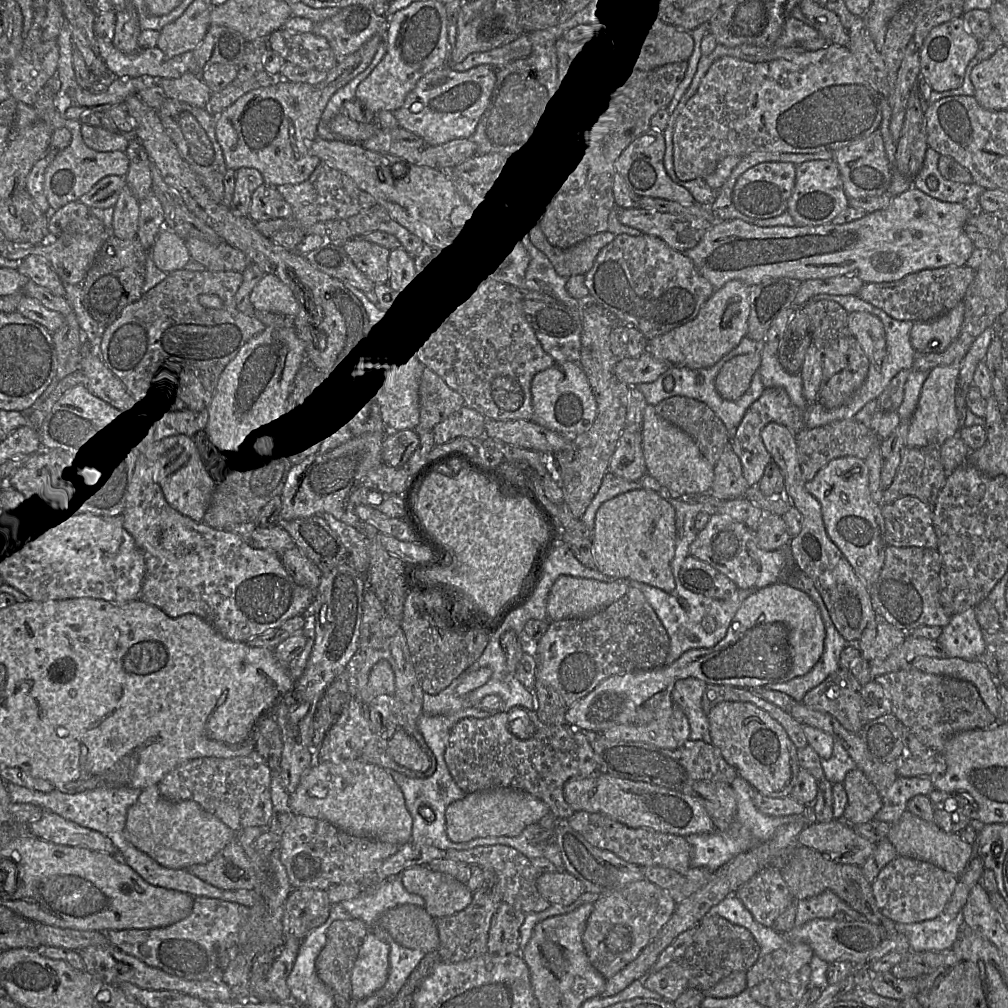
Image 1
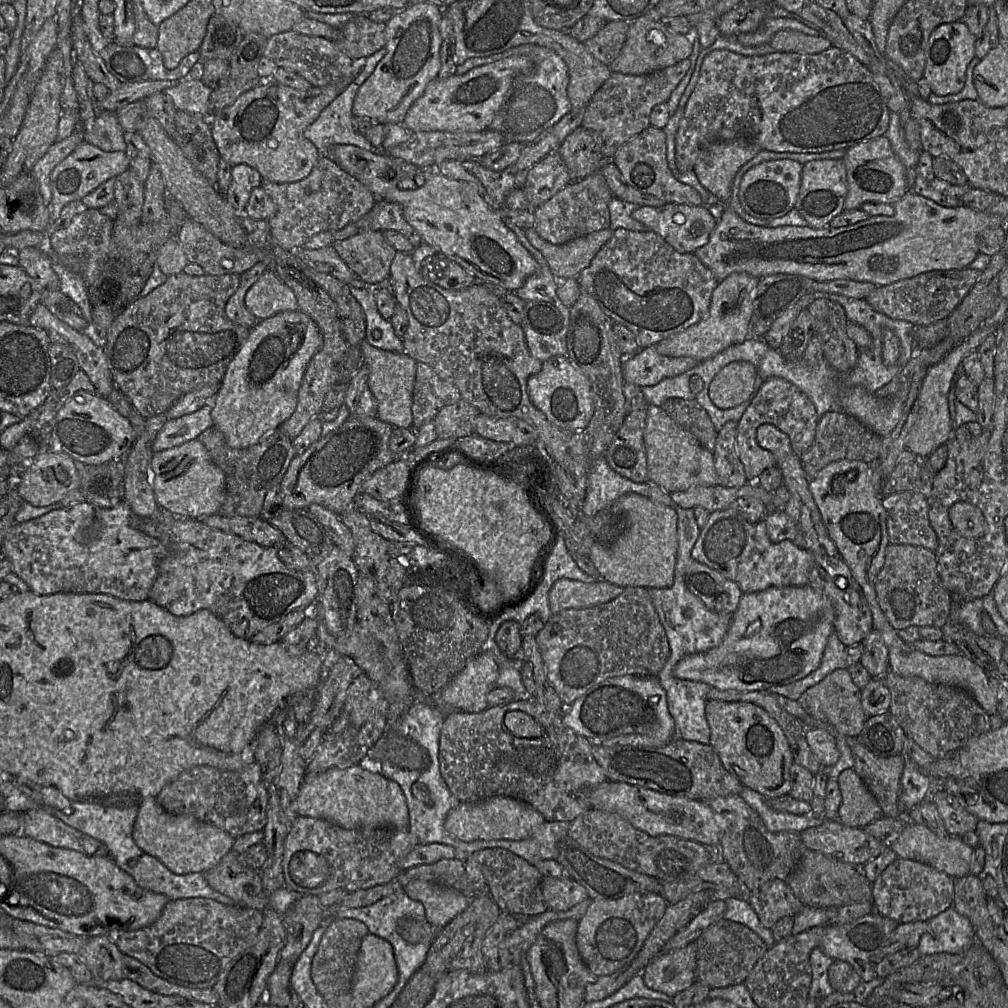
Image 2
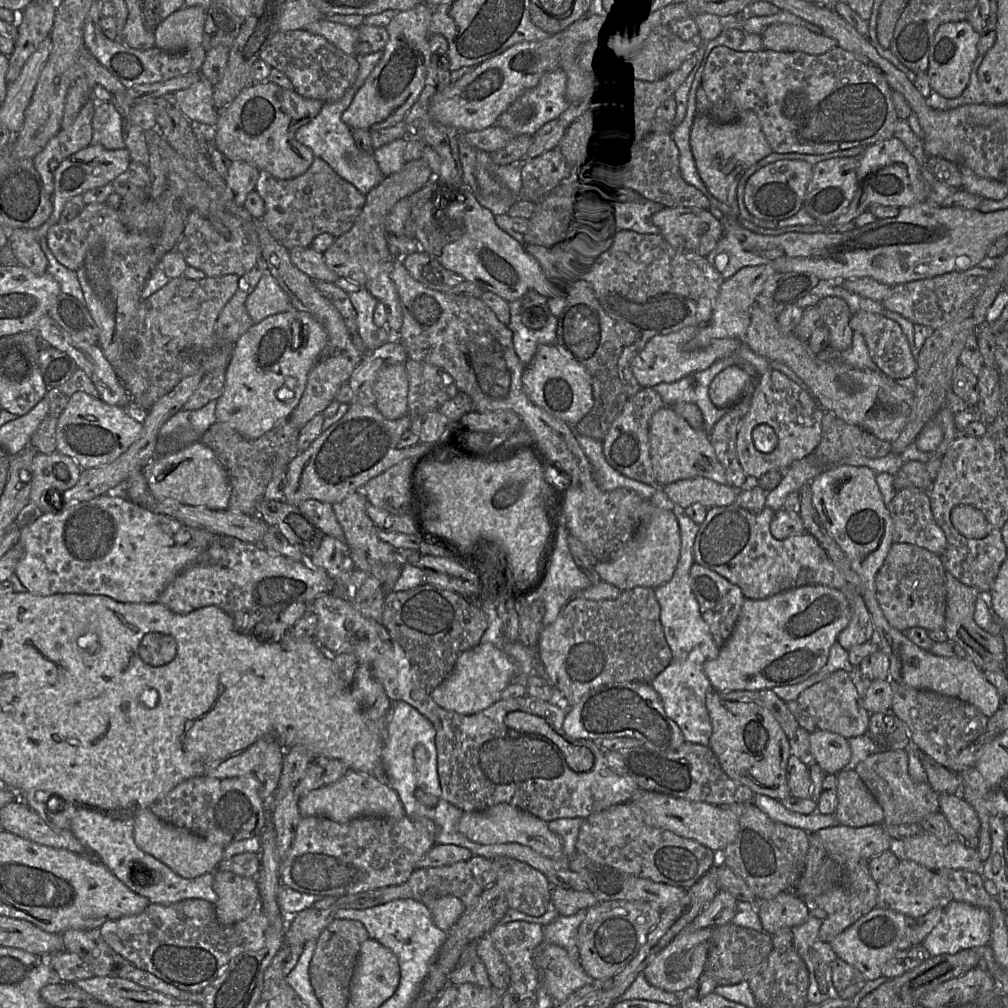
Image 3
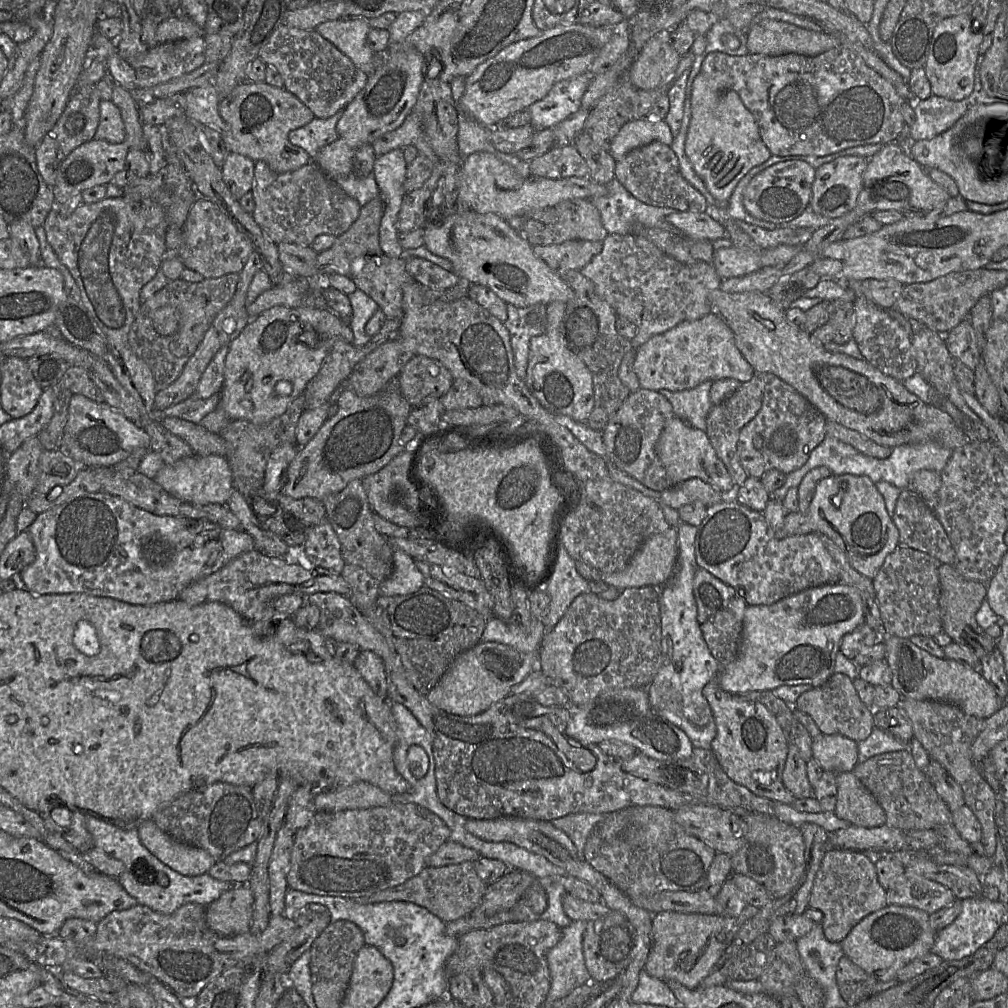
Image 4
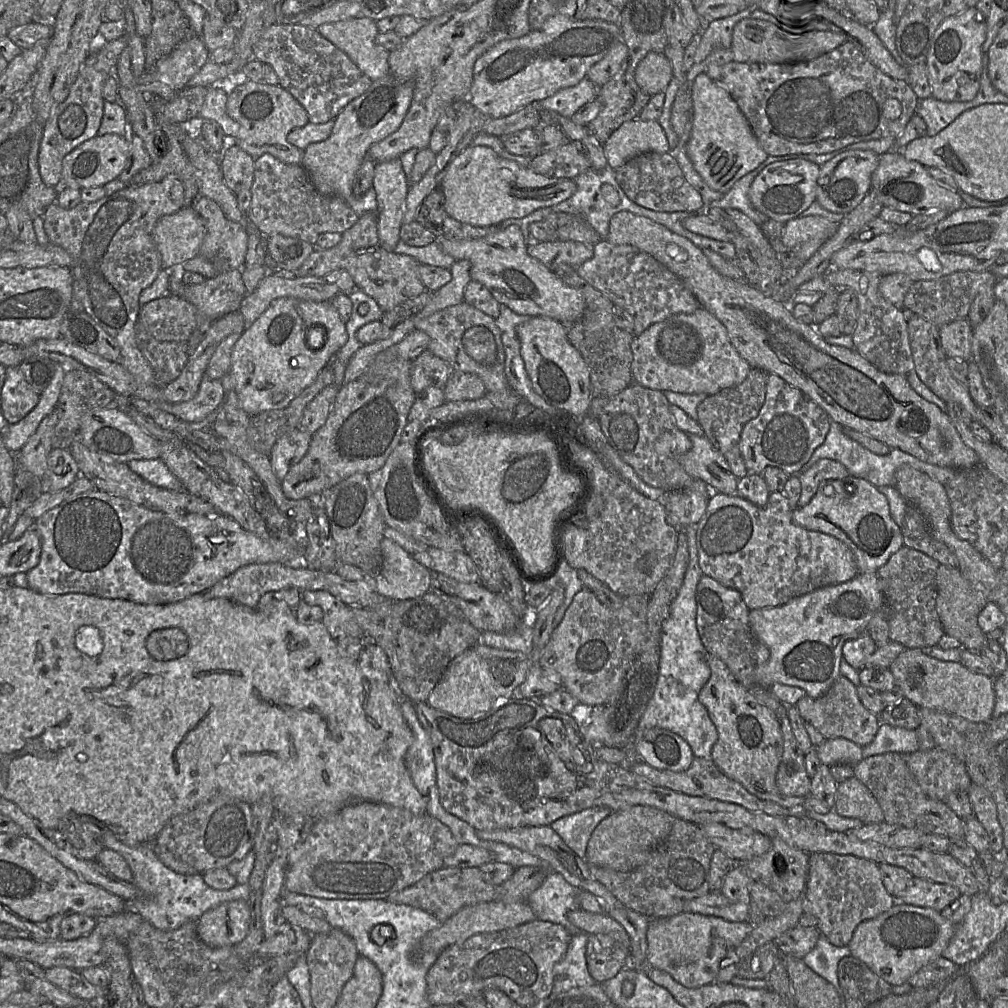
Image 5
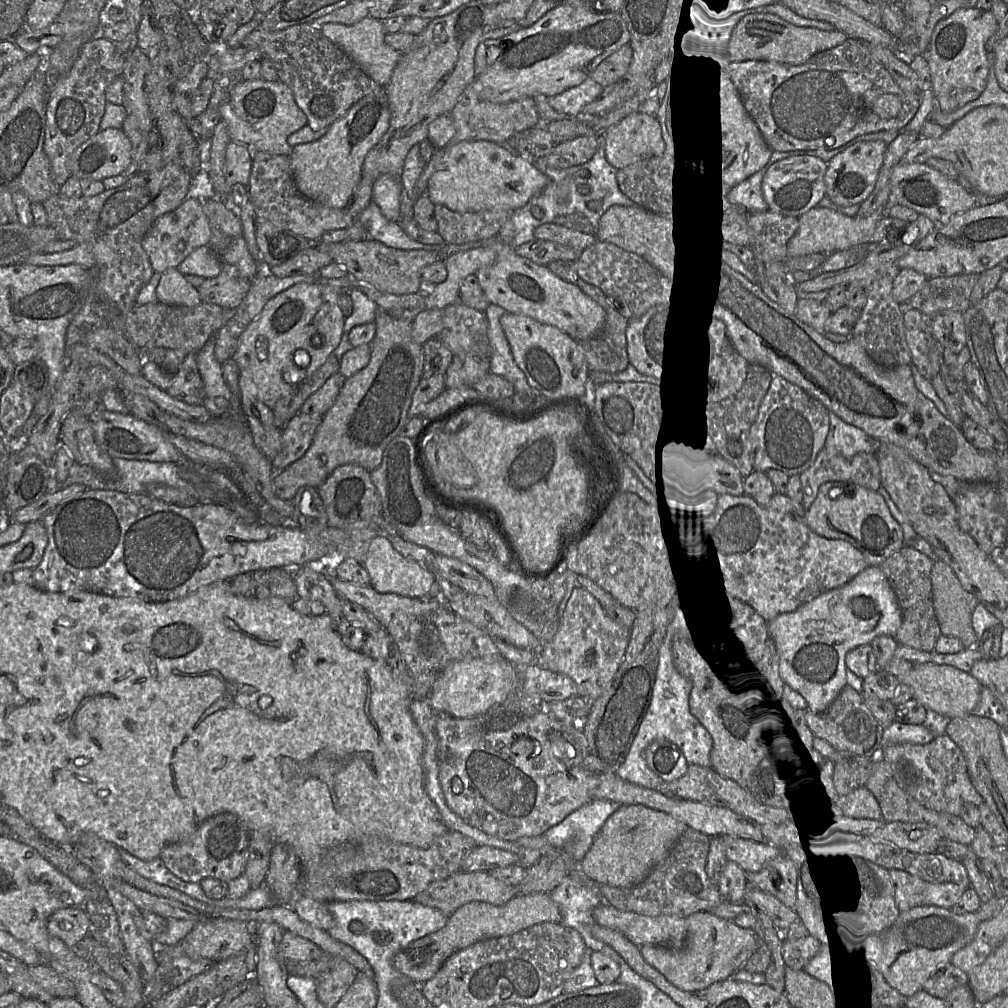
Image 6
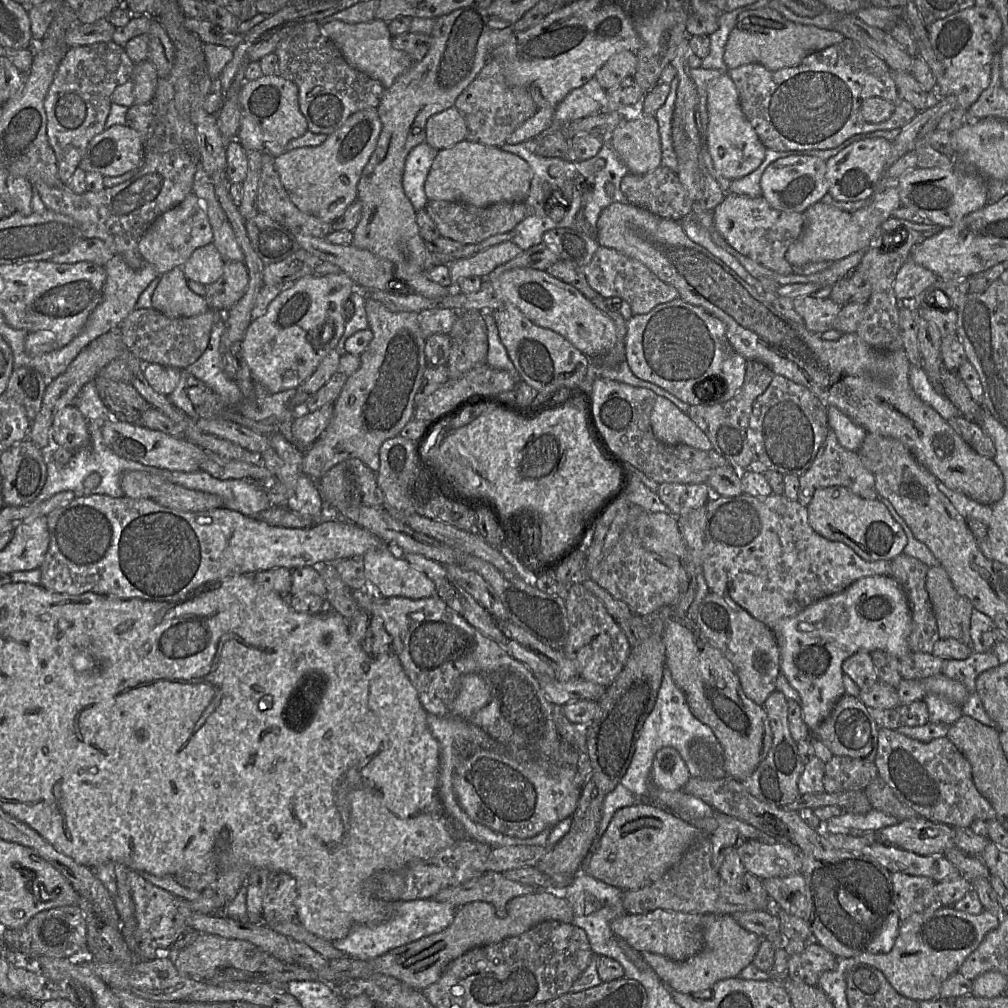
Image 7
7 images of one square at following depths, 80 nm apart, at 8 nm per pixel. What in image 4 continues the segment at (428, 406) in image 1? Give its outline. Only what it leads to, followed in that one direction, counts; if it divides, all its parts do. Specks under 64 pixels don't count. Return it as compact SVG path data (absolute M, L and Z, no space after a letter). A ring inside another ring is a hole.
M423 355L413 356L397 379L401 394L411 406L416 406L426 397L441 398L454 380L440 361Z

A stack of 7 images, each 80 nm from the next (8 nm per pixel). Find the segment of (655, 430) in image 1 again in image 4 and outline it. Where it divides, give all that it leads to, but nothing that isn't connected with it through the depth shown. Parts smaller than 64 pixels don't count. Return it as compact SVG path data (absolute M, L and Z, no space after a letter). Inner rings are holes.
M675 415L663 428L656 444L656 453L674 484L696 477L724 492L727 496L733 496L733 491L739 487L733 483L725 464L718 457L706 432L690 426Z

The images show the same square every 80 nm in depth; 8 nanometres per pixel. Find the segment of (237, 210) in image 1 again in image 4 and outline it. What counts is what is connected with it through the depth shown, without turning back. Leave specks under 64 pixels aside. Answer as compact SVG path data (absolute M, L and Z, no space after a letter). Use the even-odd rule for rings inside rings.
M229 152L222 166L223 180L232 195L239 200L250 192L254 183L255 162L247 156Z

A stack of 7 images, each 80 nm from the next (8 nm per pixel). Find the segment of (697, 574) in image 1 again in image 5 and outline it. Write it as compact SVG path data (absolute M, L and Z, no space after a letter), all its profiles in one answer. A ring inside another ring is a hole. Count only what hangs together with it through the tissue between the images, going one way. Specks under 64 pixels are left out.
M702 574L696 587L695 599L696 627L708 654L722 660L744 688L760 688L755 685L755 669L768 660L769 649L756 640L749 623L750 609L740 593Z

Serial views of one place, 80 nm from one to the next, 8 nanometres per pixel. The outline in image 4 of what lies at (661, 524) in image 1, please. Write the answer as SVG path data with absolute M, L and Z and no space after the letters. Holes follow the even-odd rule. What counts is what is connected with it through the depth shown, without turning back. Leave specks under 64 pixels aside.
M669 527L663 532L650 536L632 556L624 569L610 574L602 574L602 581L608 586L614 586L619 590L646 586L662 587L675 573L677 558L677 528Z

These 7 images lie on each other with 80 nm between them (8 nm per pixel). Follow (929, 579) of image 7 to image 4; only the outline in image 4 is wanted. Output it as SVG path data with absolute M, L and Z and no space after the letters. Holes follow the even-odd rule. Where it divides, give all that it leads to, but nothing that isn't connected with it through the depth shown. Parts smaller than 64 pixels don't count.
M941 564L939 567L941 595L939 606L941 611L942 631L953 642L969 650L978 659L996 648L996 640L990 637L976 622L976 613L986 600L987 586L984 583L967 580L952 565Z

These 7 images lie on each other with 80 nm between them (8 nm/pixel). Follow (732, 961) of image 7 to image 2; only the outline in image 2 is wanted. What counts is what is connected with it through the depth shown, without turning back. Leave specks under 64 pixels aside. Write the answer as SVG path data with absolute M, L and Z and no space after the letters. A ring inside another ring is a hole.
M695 942L668 953L659 953L642 971L645 985L672 998L696 981Z

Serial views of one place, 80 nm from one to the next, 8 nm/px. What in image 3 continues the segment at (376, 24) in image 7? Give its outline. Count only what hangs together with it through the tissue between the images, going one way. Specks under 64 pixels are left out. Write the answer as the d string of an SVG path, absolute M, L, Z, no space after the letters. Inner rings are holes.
M321 19L309 23L303 30L323 36L344 53L355 55L355 47L358 39L357 28Z

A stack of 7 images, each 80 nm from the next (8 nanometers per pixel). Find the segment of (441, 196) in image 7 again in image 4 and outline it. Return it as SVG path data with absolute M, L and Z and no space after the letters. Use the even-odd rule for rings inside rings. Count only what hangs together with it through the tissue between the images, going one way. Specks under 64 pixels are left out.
M480 151L470 154L461 163L457 208L467 208L481 214L492 212L506 221L513 216L525 216L532 210L555 207L564 200L590 199L607 194L607 186L594 181L591 177L573 176L557 180L533 176L523 178L512 166L492 153Z

